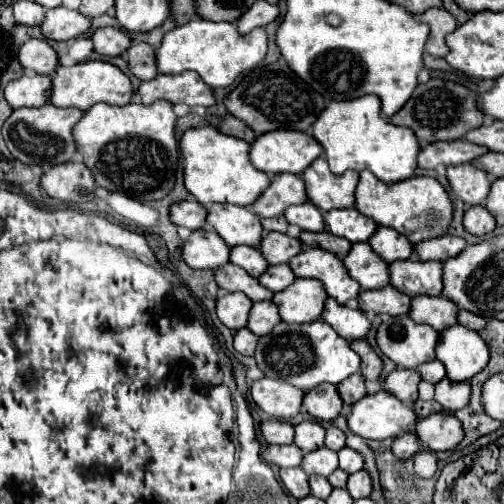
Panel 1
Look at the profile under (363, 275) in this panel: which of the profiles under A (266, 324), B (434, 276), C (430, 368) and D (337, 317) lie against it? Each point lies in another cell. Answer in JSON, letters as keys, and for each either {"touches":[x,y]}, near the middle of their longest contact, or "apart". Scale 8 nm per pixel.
{"A":"apart","B":{"touches":[388,273]},"C":"apart","D":"apart"}

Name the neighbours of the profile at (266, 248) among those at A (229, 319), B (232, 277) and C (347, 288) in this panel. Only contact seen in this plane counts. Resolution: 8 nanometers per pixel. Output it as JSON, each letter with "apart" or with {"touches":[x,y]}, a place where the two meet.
{"A":"apart","B":"apart","C":{"touches":[297,254]}}

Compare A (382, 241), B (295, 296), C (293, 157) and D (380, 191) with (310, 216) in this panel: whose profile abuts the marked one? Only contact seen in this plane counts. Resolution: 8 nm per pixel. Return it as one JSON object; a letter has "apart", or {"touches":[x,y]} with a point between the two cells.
{"A":"apart","B":"apart","C":"apart","D":"apart"}

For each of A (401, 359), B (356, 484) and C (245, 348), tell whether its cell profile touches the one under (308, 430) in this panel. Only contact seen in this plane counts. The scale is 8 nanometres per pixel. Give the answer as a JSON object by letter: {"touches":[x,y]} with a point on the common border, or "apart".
{"A":"apart","B":"apart","C":"apart"}

